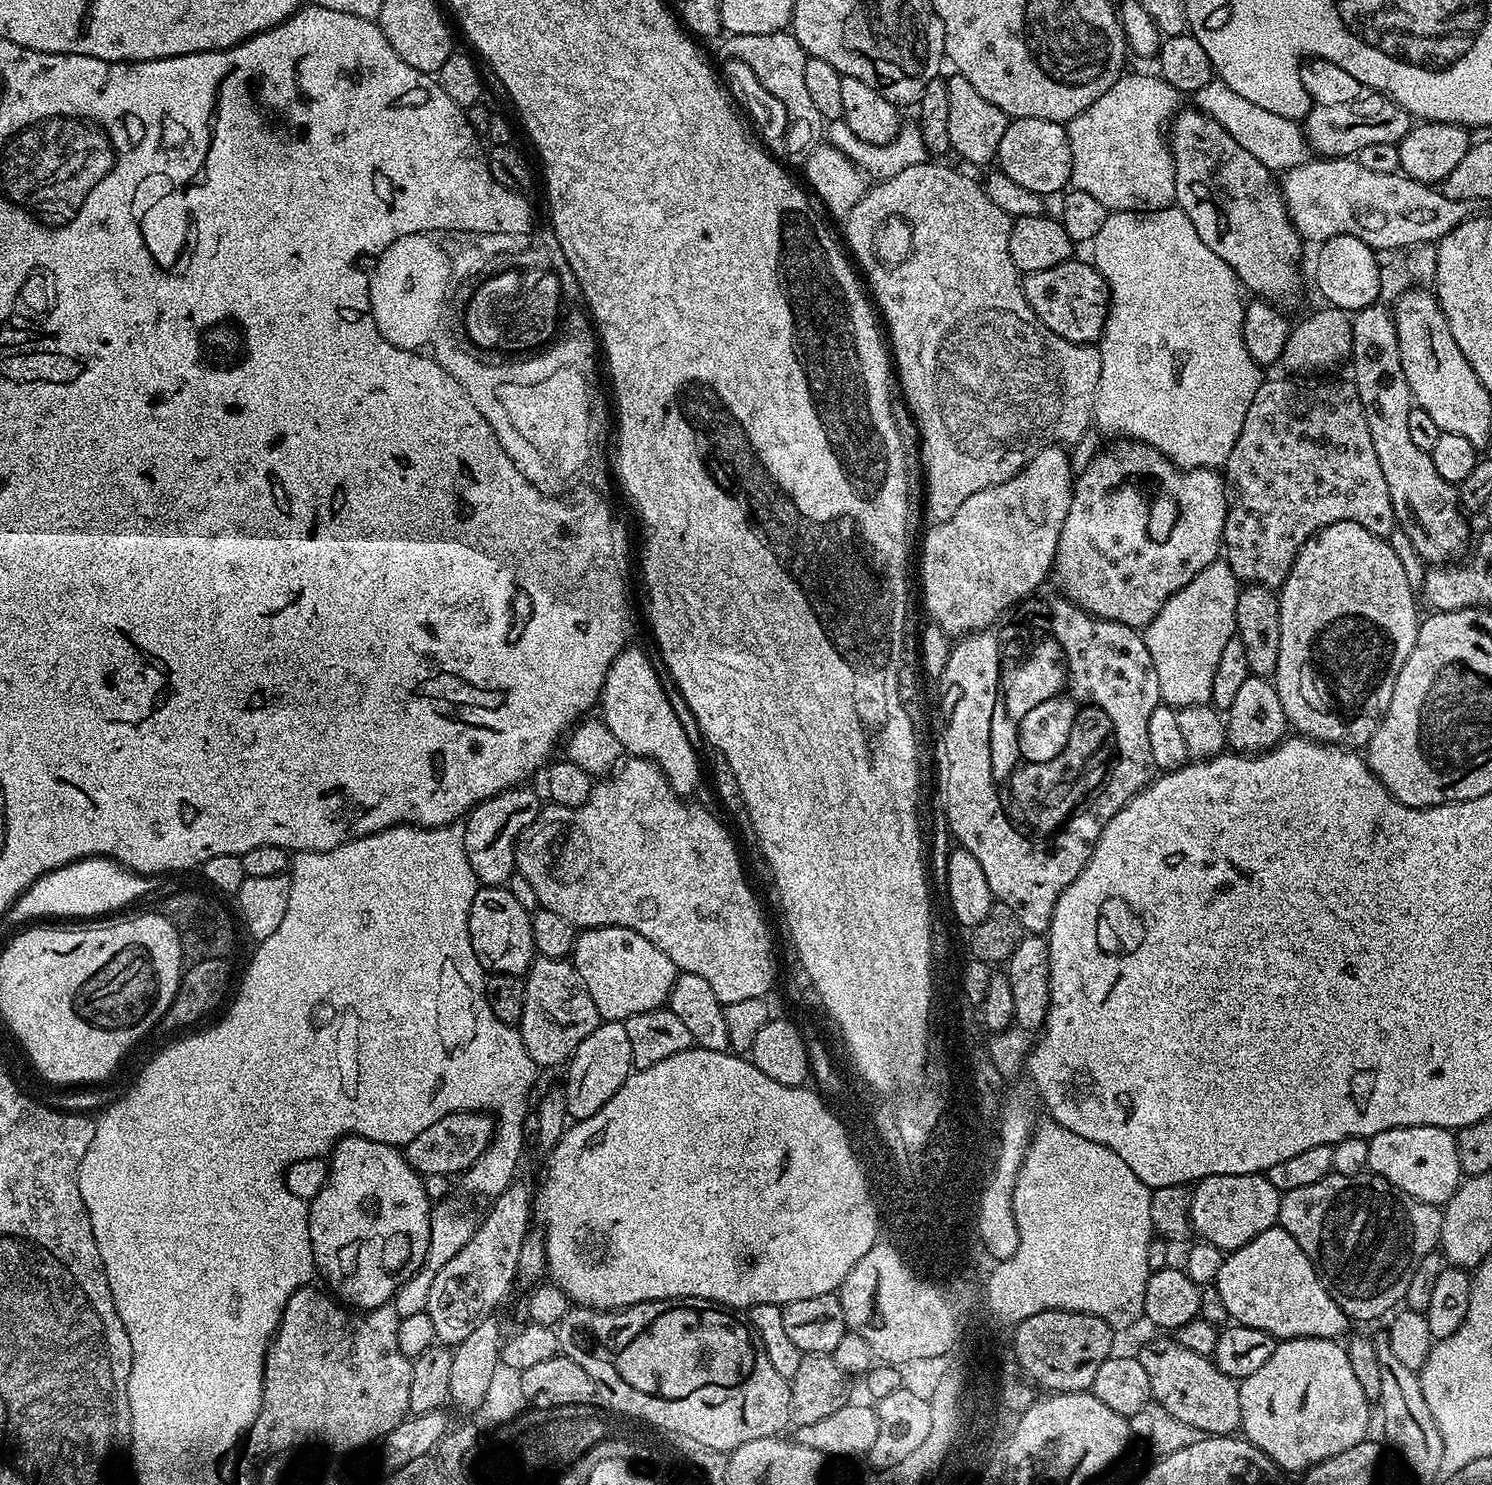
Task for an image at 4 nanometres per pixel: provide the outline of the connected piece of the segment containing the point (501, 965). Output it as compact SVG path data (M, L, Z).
M480 886L468 915L470 942L485 973L523 977L537 955L532 937L532 918L504 886Z

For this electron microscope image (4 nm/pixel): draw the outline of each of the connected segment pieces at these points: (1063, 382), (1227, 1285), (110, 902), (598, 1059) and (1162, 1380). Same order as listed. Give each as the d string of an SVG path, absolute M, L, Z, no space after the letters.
M925 162L906 166L898 174L894 174L890 179L877 183L877 188L869 187L864 196L849 210L847 216L843 217L844 236L848 239L848 244L852 247L851 255L856 255L855 263L860 263L859 271L868 275L867 287L872 287L871 295L876 295L875 303L880 303L879 311L882 313L883 323L886 325L886 332L892 335L890 340L890 352L894 357L894 372L900 375L900 388L902 399L908 403L916 417L916 424L919 427L921 445L920 458L924 462L923 479L926 481L926 508L932 511L932 520L939 522L948 520L970 498L970 494L978 494L978 490L986 490L995 484L1006 482L1014 478L1022 469L1026 467L1041 448L1049 446L1069 446L1076 444L1084 436L1088 424L1093 423L1094 409L1096 407L1096 391L1100 385L1100 375L1102 374L1102 358L1099 347L1091 344L1075 344L1058 334L1054 334L1047 327L1042 327L1041 332L1035 332L1033 337L1023 338L1022 342L1008 342L1008 344L970 344L970 342L956 342L956 320L960 316L966 316L974 312L974 306L984 308L984 306L1010 306L1006 300L1012 300L1012 294L1018 294L1018 300L1024 296L1024 286L1021 273L1017 272L1014 262L1010 258L1010 230L1012 229L1013 218L1008 216L1006 210L996 206L994 202L984 193L981 181L971 180L964 172L959 172L956 168L951 168L948 164L932 164Z
M1279 1226L1266 1229L1246 1246L1227 1253L1214 1285L1236 1324L1262 1330L1277 1341L1298 1338L1336 1340L1347 1330L1348 1324L1350 1325L1350 1318L1340 1309L1335 1298L1325 1290L1324 1284L1320 1281L1320 1273L1312 1265L1311 1258L1304 1253L1302 1246L1298 1246L1298 1242L1294 1242L1290 1233Z
M81 858L53 872L45 872L12 905L10 917L16 924L36 922L39 916L104 916L135 902L151 890L147 875L133 872L111 858Z
M618 1020L601 1022L594 1030L594 1034L586 1034L586 1038L582 1038L580 1045L572 1051L566 1064L567 1068L568 1081L563 1081L562 1087L569 1117L577 1121L598 1114L598 1110L602 1110L602 1106L606 1106L606 1102L614 1098L616 1091L634 1071L630 1037L626 1034L624 1023Z
M1179 1339L1152 1340L1138 1357L1150 1378L1151 1399L1161 1404L1178 1422L1194 1426L1204 1436L1231 1436L1240 1428L1242 1402L1240 1386L1222 1370L1218 1370L1209 1357L1194 1354Z

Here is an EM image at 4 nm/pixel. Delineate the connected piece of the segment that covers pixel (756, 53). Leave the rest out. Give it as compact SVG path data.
M791 31L771 32L770 34L729 35L725 42L725 53L734 59L740 59L774 96L782 102L788 115L788 128L782 137L782 145L792 156L807 157L813 148L821 143L826 132L826 121L818 114L810 93L806 90L806 62L808 56Z

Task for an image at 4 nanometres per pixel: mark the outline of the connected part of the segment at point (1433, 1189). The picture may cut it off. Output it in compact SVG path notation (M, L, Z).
M1410 1126L1386 1130L1368 1140L1368 1168L1424 1204L1443 1206L1462 1183L1455 1135L1438 1126Z

